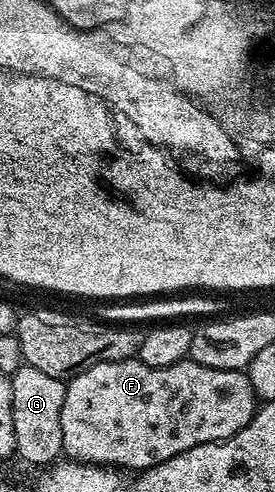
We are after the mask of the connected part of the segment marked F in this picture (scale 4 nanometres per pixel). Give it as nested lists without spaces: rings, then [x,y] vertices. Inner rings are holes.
[[[137,357],[101,362],[81,370],[66,382],[64,408],[60,408],[62,448],[65,457],[76,462],[141,472],[164,460],[172,460],[172,456],[180,452],[188,452],[188,448],[223,442],[254,419],[259,405],[250,377],[241,370],[217,370],[193,360],[183,360],[164,368],[152,368],[139,362]]]

